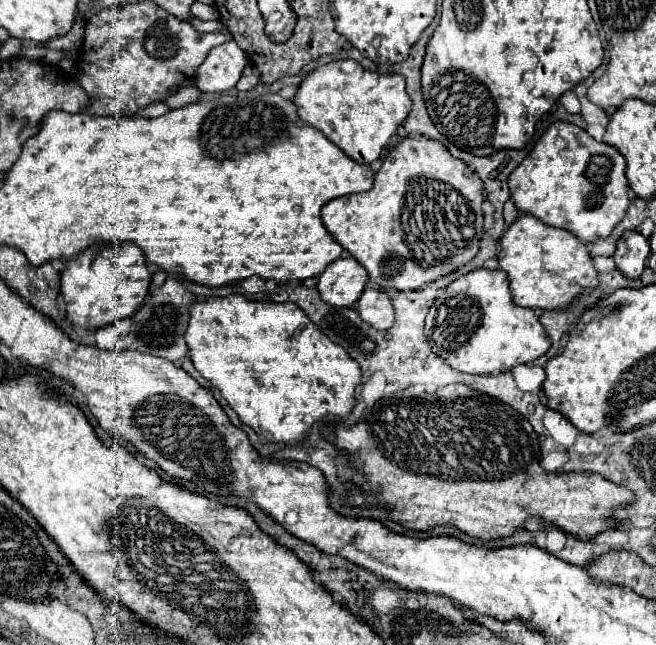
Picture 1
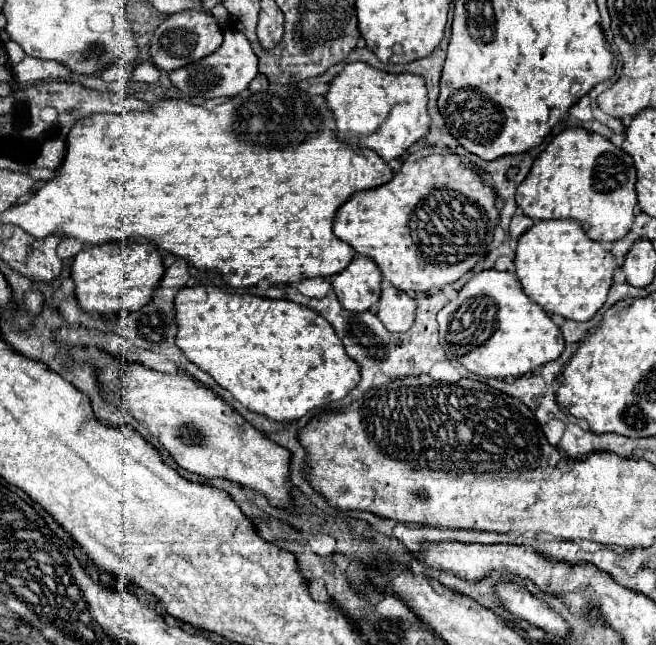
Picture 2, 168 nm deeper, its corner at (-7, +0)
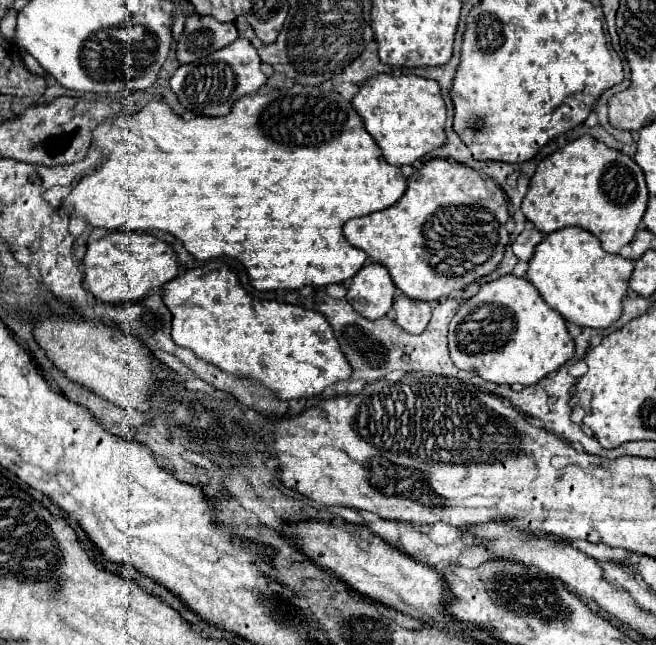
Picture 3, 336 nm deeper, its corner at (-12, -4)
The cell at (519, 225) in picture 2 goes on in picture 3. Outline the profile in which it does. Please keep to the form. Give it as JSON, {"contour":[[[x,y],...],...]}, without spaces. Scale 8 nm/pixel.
{"contour":[[[534,227],[524,229],[524,231],[516,237],[516,241],[512,243],[514,255],[516,255],[520,261],[530,261],[530,257],[534,255],[536,245],[538,245],[542,239],[544,239],[544,235],[542,235],[538,229],[534,229]]]}

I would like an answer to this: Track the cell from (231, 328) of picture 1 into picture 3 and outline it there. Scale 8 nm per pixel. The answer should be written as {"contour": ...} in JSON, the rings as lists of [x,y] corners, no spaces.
{"contour":[[[210,261],[188,269],[162,289],[162,299],[172,313],[172,339],[176,345],[192,349],[222,371],[240,373],[264,383],[278,393],[280,401],[318,395],[328,385],[350,377],[348,361],[324,315],[252,297],[226,261]]]}

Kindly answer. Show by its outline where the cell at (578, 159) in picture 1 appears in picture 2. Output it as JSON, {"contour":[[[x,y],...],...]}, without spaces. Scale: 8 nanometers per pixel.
{"contour":[[[567,127],[559,135],[555,135],[553,141],[545,147],[545,151],[535,159],[527,179],[519,185],[515,201],[521,207],[521,211],[535,221],[573,219],[583,225],[585,233],[593,241],[617,241],[627,235],[635,219],[635,181],[637,177],[633,159],[623,149],[615,147],[609,139],[583,127]]]}

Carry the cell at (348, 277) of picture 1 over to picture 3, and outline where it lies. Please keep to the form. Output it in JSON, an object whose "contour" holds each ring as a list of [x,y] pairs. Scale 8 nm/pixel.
{"contour":[[[380,263],[364,265],[348,285],[348,303],[366,319],[380,319],[388,315],[396,299],[396,285]]]}

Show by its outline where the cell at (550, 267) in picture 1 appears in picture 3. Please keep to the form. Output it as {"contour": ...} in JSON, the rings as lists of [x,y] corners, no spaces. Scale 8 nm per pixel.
{"contour":[[[568,227],[544,237],[530,259],[526,279],[538,287],[542,299],[568,323],[578,327],[606,329],[622,315],[622,299],[626,297],[632,271],[634,261],[606,253],[590,231]]]}

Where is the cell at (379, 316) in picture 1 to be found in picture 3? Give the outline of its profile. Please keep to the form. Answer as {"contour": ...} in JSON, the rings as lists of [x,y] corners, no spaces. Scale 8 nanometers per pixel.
{"contour":[[[400,295],[394,301],[394,313],[396,313],[396,323],[400,327],[404,327],[404,331],[422,333],[426,329],[426,325],[430,323],[432,307],[426,301],[418,301],[418,299]]]}

